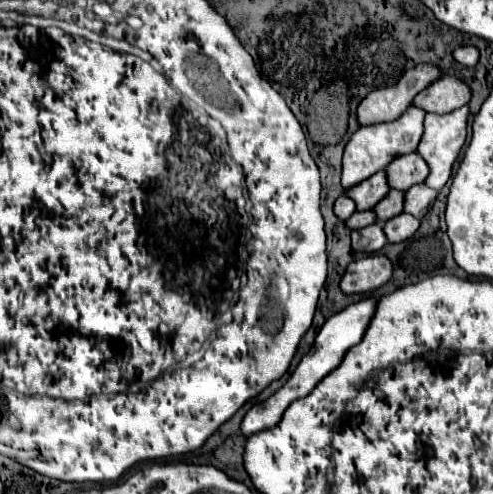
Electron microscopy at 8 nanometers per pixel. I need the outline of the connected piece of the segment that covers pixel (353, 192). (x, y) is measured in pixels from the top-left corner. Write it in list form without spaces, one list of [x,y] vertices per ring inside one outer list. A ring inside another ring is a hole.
[[[379,172],[379,174],[373,174],[371,178],[367,178],[365,182],[361,182],[359,186],[353,186],[345,194],[355,200],[357,210],[371,210],[389,190],[391,190],[391,186],[387,182],[387,174]]]

